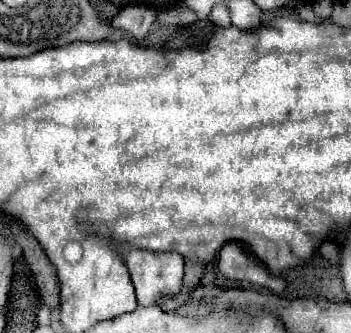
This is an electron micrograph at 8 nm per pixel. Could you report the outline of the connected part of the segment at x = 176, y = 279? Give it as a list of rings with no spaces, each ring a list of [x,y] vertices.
[[[118,245],[118,251],[126,259],[140,305],[158,305],[158,299],[180,293],[184,259],[178,253],[154,253],[124,245]]]

